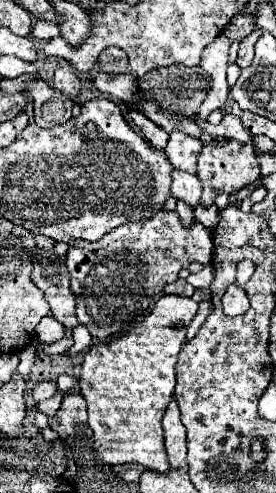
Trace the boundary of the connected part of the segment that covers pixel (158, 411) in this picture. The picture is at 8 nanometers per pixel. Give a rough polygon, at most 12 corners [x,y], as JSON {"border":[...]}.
{"border":[[163,295],[85,351],[79,391],[107,465],[169,471],[161,415],[197,313]]}

